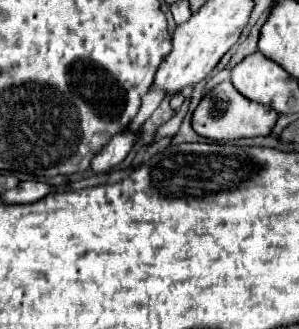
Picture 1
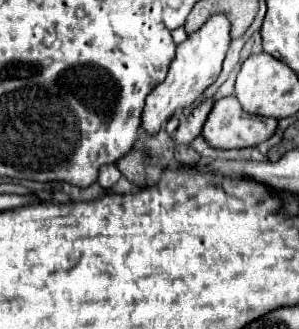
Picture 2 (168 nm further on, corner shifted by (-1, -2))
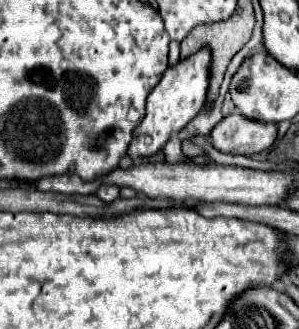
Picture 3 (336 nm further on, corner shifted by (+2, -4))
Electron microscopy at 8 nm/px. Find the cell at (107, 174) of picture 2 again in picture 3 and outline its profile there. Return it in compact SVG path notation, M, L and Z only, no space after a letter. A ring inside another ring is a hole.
M102 185L102 187L96 191L96 195L98 195L102 201L110 203L110 201L114 201L114 199L120 195L120 189L116 189L116 185Z

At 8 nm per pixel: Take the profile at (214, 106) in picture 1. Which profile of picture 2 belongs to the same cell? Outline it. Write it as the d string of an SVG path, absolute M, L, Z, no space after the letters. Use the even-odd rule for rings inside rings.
M223 97L215 101L205 127L203 137L217 149L255 147L267 141L275 133L277 121L271 117L249 115L241 109L235 97Z

